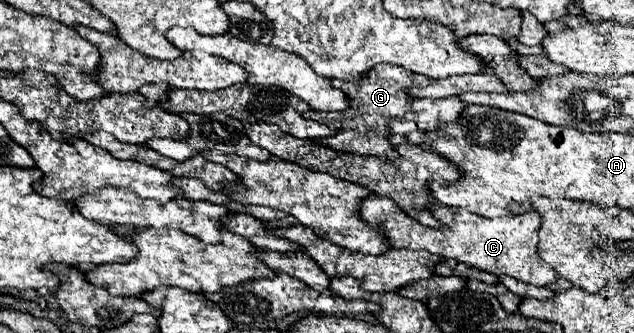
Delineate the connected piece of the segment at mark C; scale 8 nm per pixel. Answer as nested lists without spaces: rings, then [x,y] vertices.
[[[379,194],[363,200],[361,216],[369,224],[381,222],[385,228],[387,240],[393,248],[427,250],[433,254],[441,254],[445,258],[455,258],[471,268],[479,268],[497,276],[503,276],[503,274],[513,276],[533,286],[547,286],[561,278],[537,254],[539,230],[543,224],[543,218],[537,212],[525,212],[519,216],[505,216],[505,218],[485,218],[485,216],[471,214],[461,208],[449,208],[449,206],[435,206],[431,208],[431,212],[435,212],[437,220],[449,226],[445,230],[433,230],[429,226],[423,226],[421,222],[401,212],[401,208],[393,200],[389,200],[387,196],[379,196]]]

